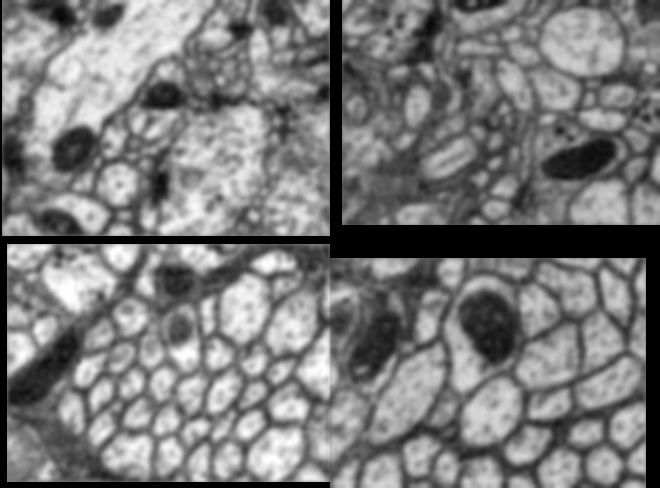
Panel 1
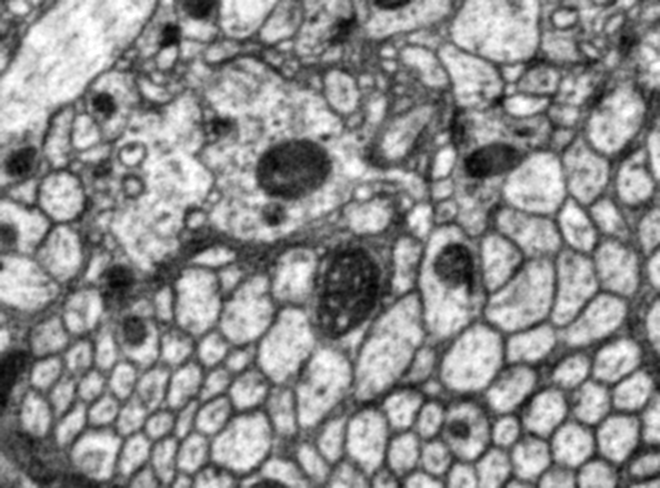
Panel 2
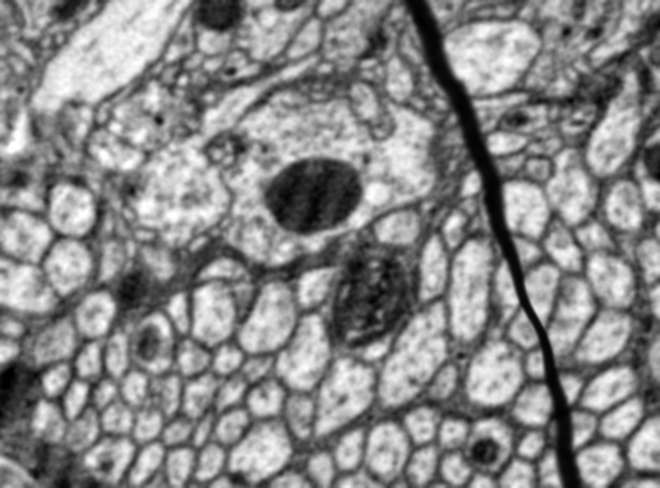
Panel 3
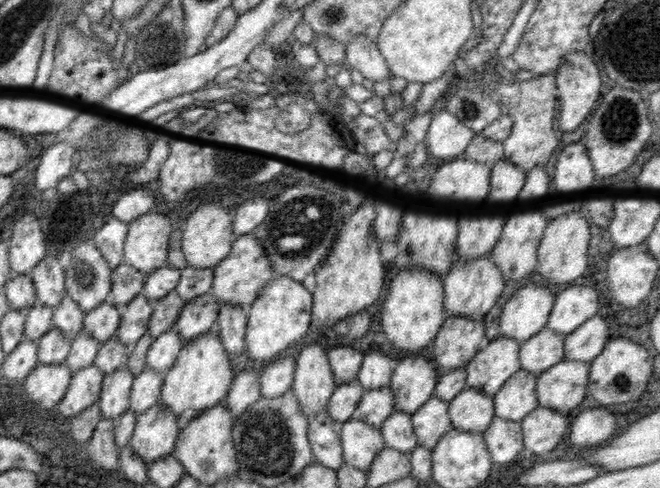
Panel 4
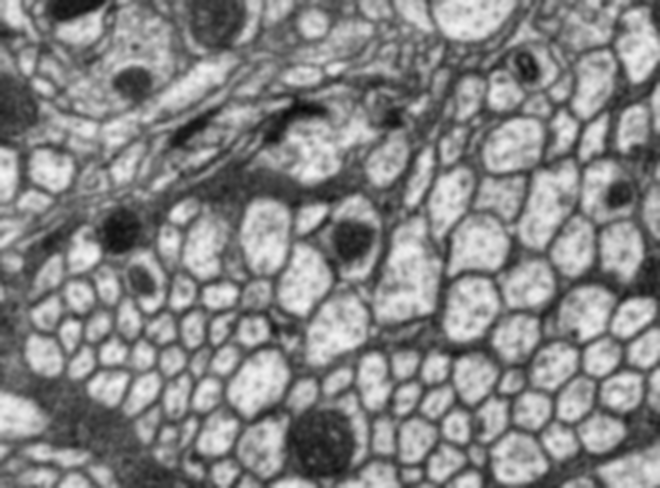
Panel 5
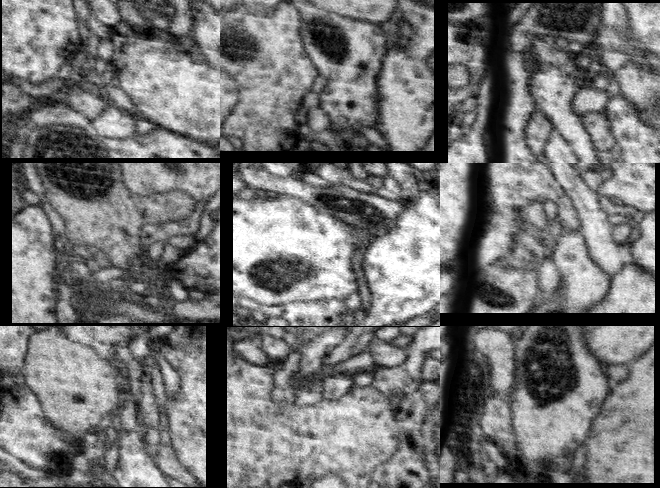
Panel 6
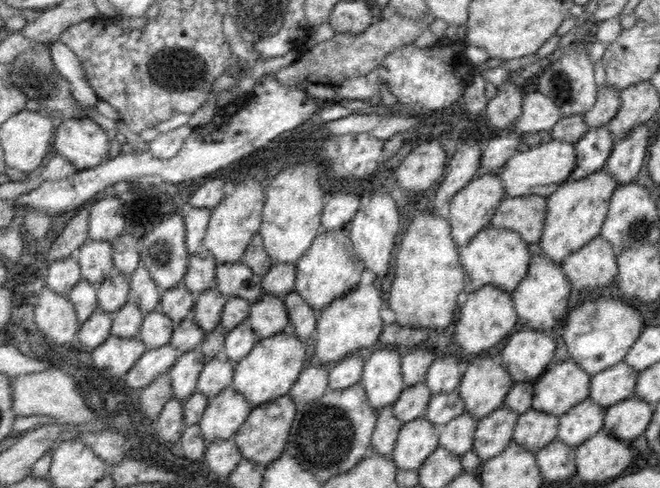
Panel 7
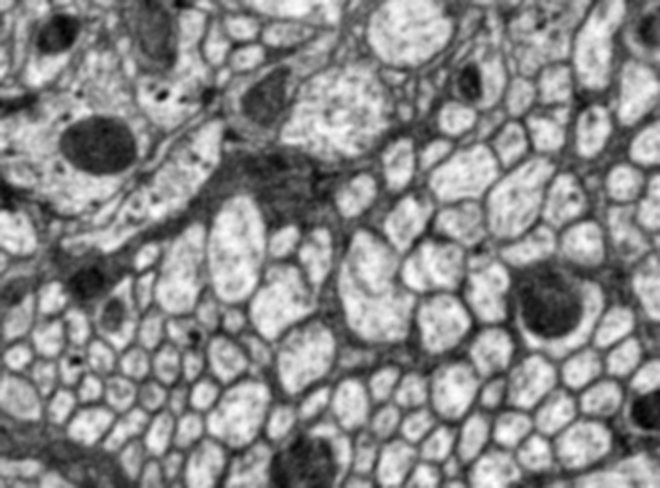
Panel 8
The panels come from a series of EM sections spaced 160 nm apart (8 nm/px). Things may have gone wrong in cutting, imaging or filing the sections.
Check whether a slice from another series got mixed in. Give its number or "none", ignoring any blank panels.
6

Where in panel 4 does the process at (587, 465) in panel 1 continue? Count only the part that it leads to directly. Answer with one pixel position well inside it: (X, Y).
(537, 354)

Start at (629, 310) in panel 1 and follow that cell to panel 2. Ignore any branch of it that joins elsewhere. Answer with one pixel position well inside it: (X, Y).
(579, 234)

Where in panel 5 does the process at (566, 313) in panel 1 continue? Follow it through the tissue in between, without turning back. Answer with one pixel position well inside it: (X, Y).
(502, 195)

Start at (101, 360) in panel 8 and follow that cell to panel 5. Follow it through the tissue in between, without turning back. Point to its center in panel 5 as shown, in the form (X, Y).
(129, 323)

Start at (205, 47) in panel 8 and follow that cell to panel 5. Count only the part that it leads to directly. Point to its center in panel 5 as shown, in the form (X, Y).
(279, 2)

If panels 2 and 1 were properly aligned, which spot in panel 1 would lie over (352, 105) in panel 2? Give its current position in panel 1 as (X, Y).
(426, 103)

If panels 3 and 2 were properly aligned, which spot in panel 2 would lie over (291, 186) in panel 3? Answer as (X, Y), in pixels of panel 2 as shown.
(274, 161)

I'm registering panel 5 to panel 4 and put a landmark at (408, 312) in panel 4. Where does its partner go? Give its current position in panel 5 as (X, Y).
(465, 322)

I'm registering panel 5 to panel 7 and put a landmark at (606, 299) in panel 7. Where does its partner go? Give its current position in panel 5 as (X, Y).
(590, 262)

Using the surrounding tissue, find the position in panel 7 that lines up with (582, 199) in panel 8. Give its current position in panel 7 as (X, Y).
(649, 207)

